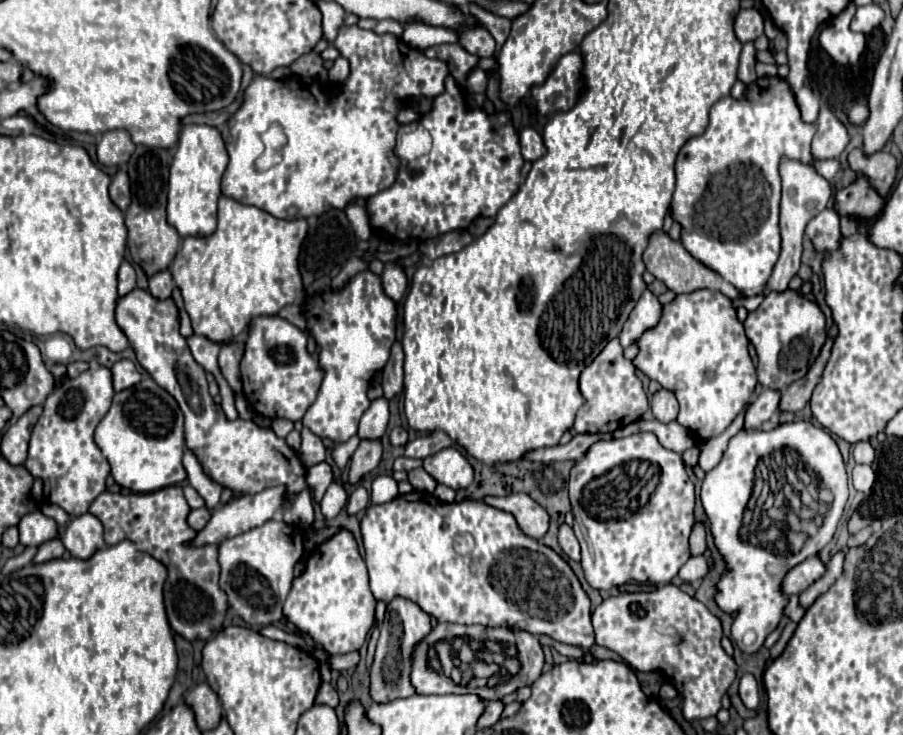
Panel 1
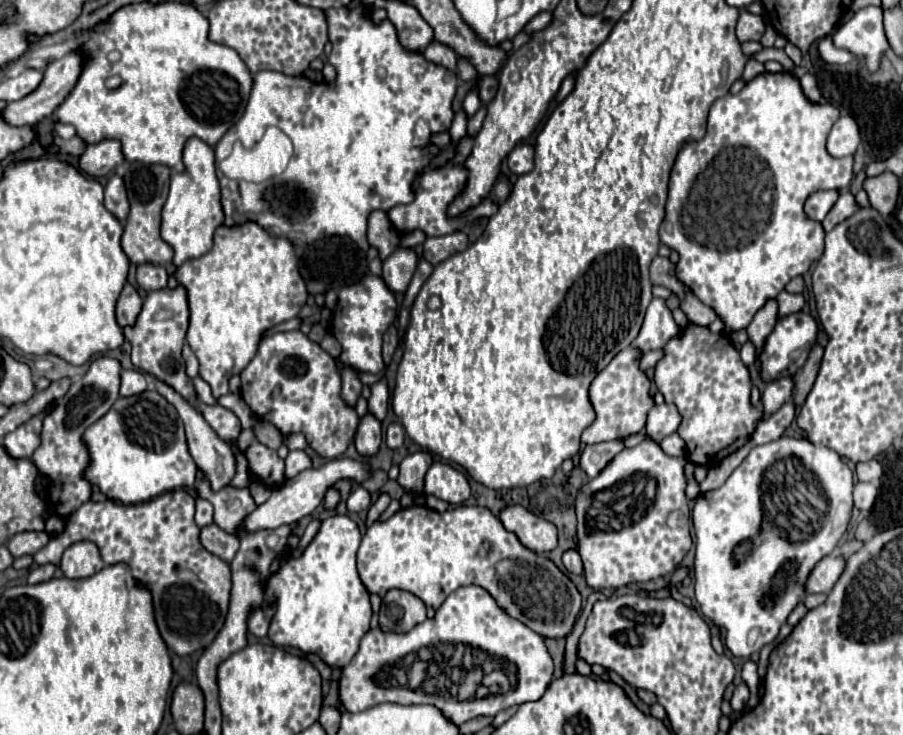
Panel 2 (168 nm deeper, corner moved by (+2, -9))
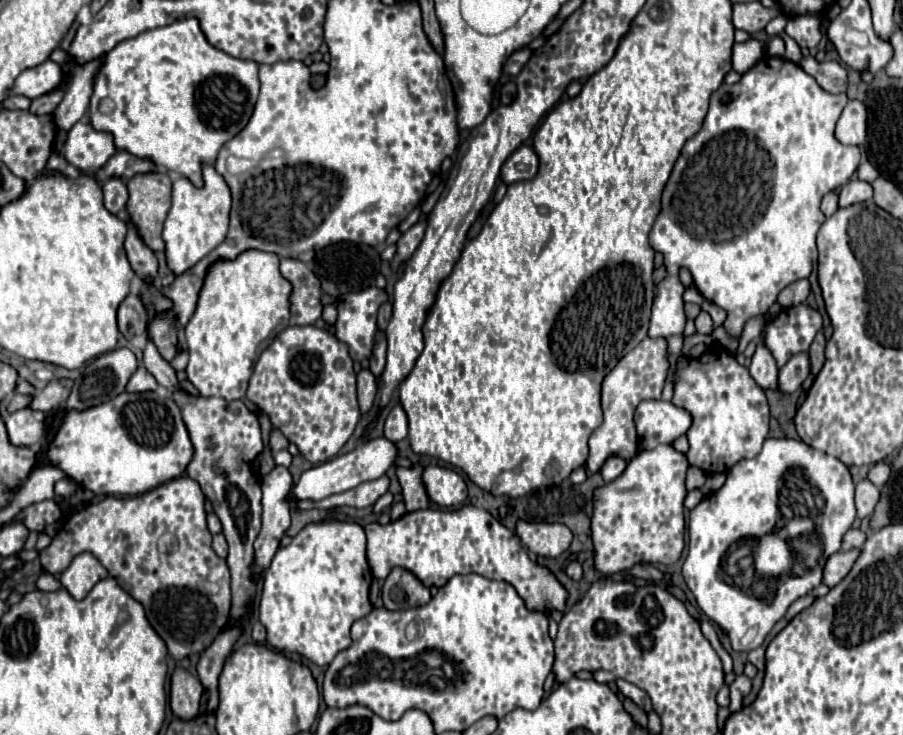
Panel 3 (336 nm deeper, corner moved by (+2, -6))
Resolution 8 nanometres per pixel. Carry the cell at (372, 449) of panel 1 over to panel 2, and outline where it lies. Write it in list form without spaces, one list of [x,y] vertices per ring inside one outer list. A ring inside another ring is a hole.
[[[366,413],[358,423],[358,433],[356,433],[356,439],[354,439],[358,453],[374,455],[380,447],[380,441],[382,441],[380,421],[372,413]]]

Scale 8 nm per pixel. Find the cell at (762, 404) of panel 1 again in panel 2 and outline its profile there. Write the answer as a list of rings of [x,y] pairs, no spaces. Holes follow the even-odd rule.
[[[788,377],[768,383],[764,393],[762,393],[764,419],[770,417],[774,411],[778,411],[786,401],[790,401],[792,399],[792,391],[794,391],[794,381],[788,379]]]

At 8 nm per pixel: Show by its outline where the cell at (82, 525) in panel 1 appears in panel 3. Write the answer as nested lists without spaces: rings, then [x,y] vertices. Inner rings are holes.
[[[82,552],[74,556],[70,566],[62,572],[60,582],[76,600],[82,600],[92,590],[92,586],[106,576],[108,570],[98,562],[98,558],[90,552]]]

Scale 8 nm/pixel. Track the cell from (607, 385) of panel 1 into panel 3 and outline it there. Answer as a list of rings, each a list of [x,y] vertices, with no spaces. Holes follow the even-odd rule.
[[[644,338],[632,352],[618,360],[618,364],[606,374],[602,382],[602,412],[604,422],[592,432],[588,448],[588,470],[598,472],[600,464],[612,454],[624,456],[624,460],[632,458],[632,452],[638,448],[638,434],[634,426],[634,412],[642,400],[658,400],[664,388],[668,372],[666,362],[666,340],[660,338]]]

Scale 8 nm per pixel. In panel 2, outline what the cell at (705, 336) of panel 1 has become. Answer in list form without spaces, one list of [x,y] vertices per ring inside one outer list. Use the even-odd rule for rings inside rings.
[[[688,325],[666,347],[666,355],[656,365],[654,383],[664,399],[678,407],[682,425],[678,435],[686,443],[686,457],[706,469],[716,467],[724,457],[736,453],[752,437],[764,417],[750,403],[750,373],[738,351],[724,335],[710,333],[706,327]]]

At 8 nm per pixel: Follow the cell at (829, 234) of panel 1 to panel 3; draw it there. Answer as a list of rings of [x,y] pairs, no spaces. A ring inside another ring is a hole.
[[[856,178],[856,180],[850,180],[846,186],[842,186],[840,196],[838,196],[838,206],[848,208],[852,204],[866,202],[870,198],[872,198],[872,186],[868,182],[862,182]]]

